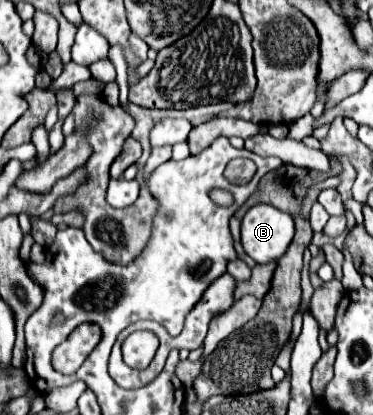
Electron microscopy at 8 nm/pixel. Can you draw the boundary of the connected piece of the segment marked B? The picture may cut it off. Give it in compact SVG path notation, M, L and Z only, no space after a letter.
M260 203L242 219L242 247L256 263L278 261L294 237L294 219L272 205Z

